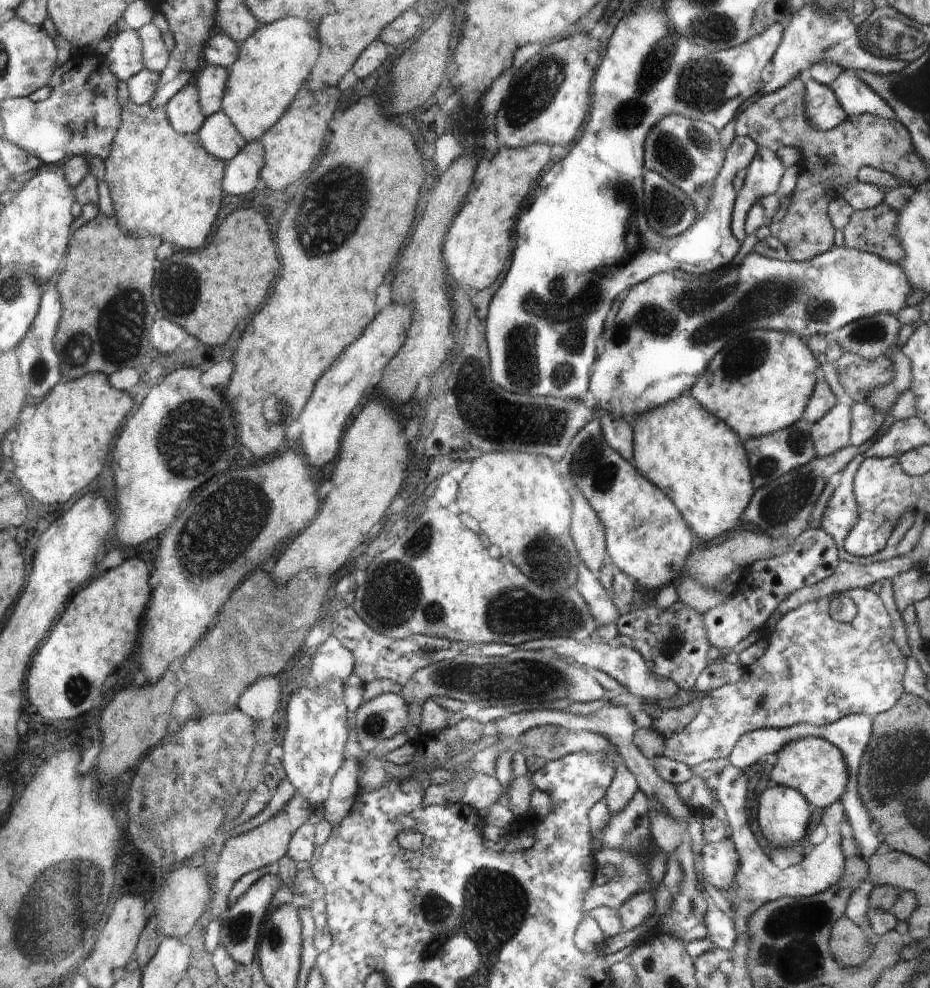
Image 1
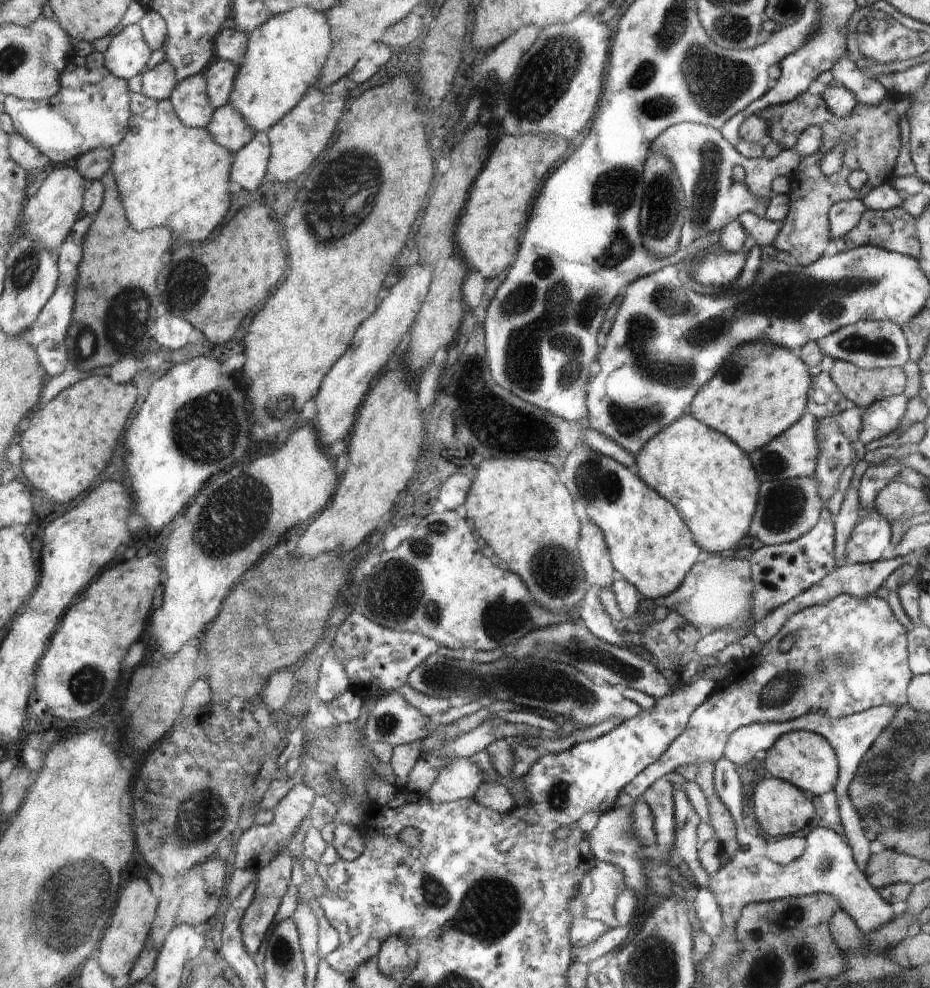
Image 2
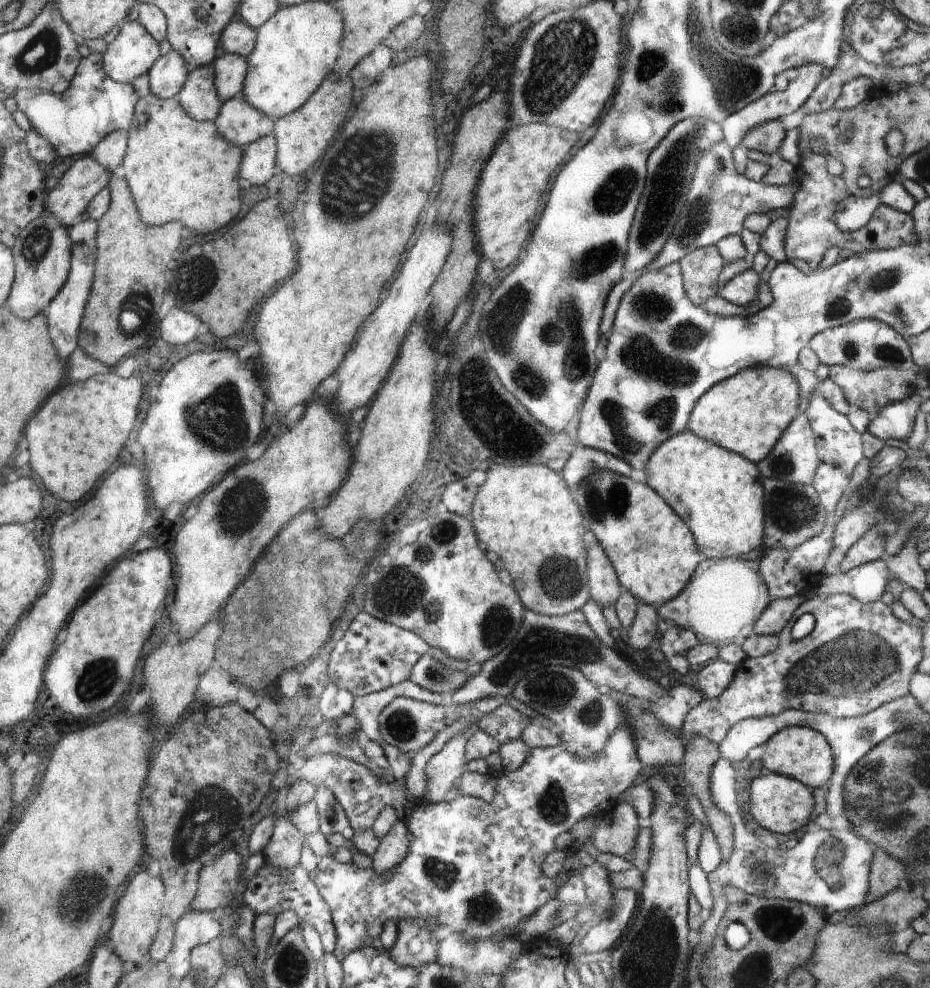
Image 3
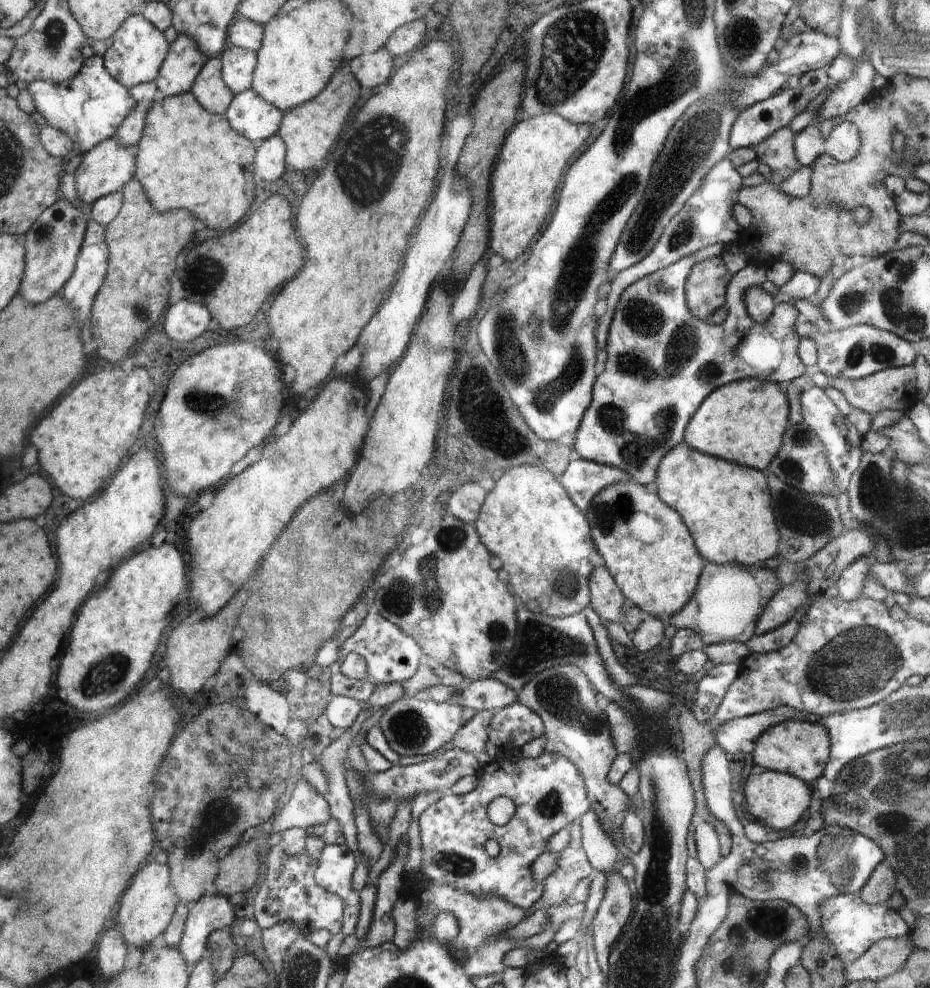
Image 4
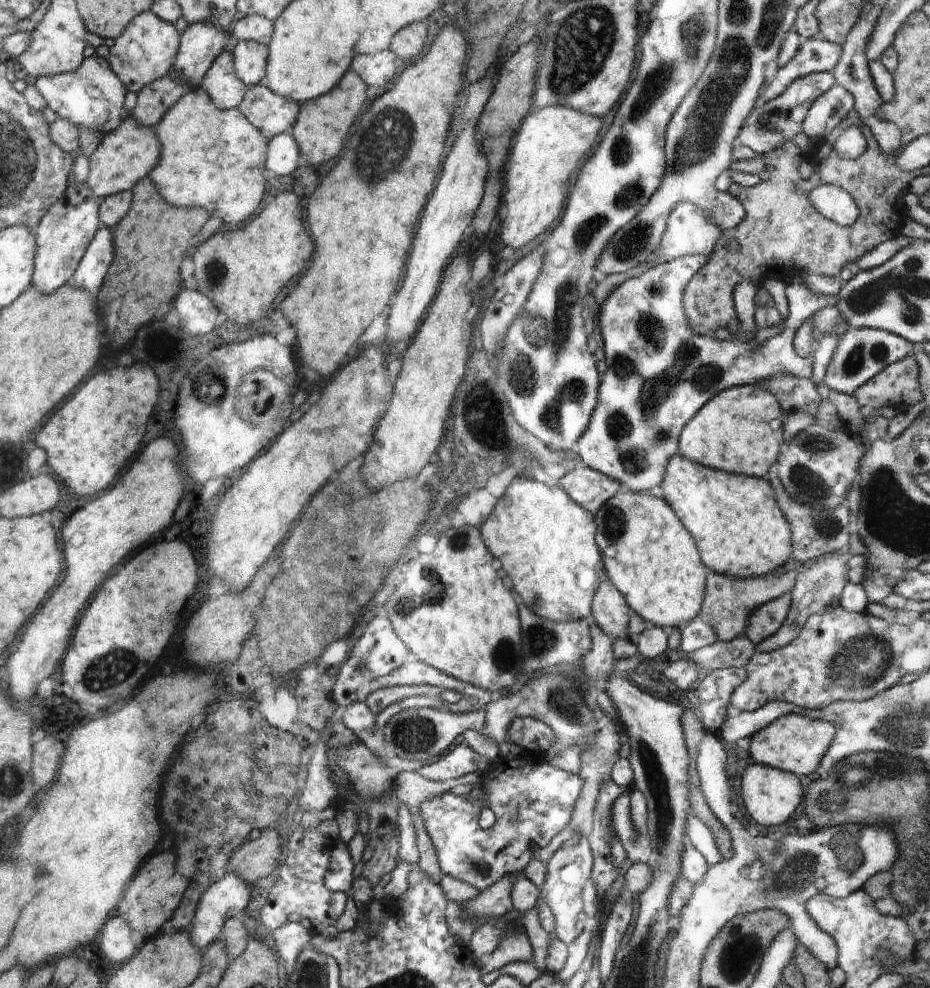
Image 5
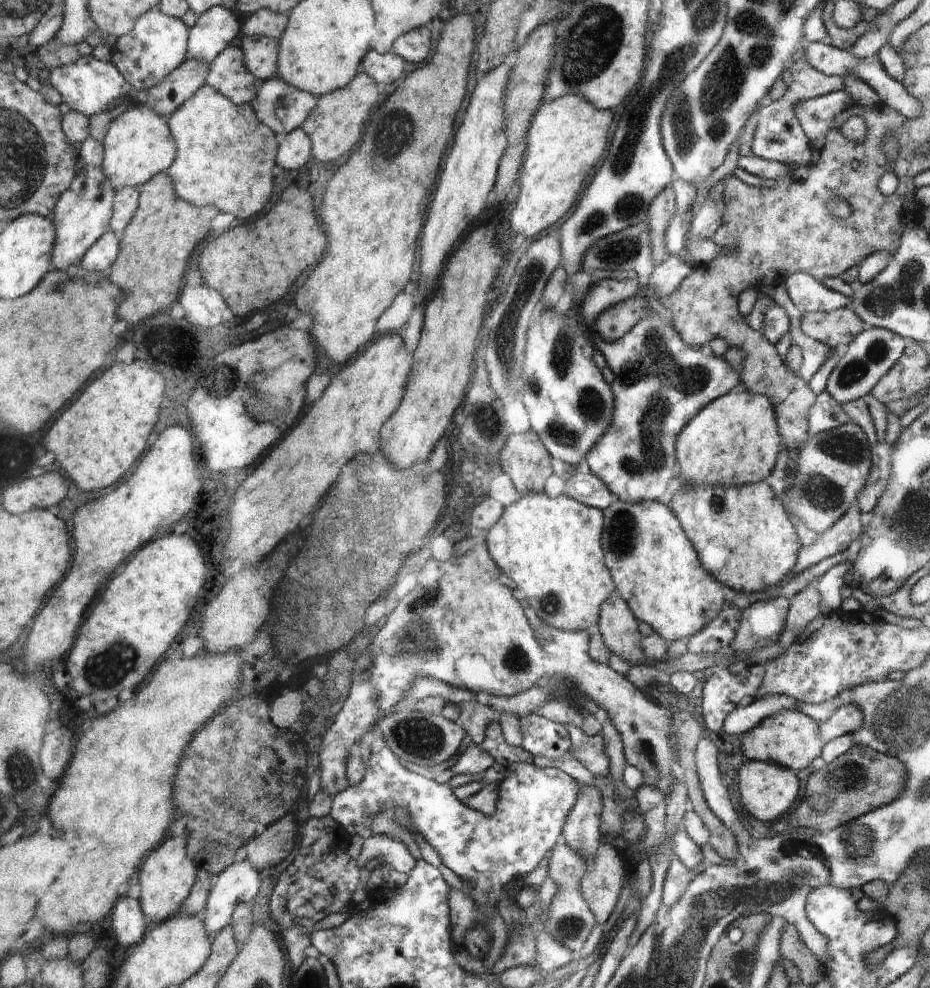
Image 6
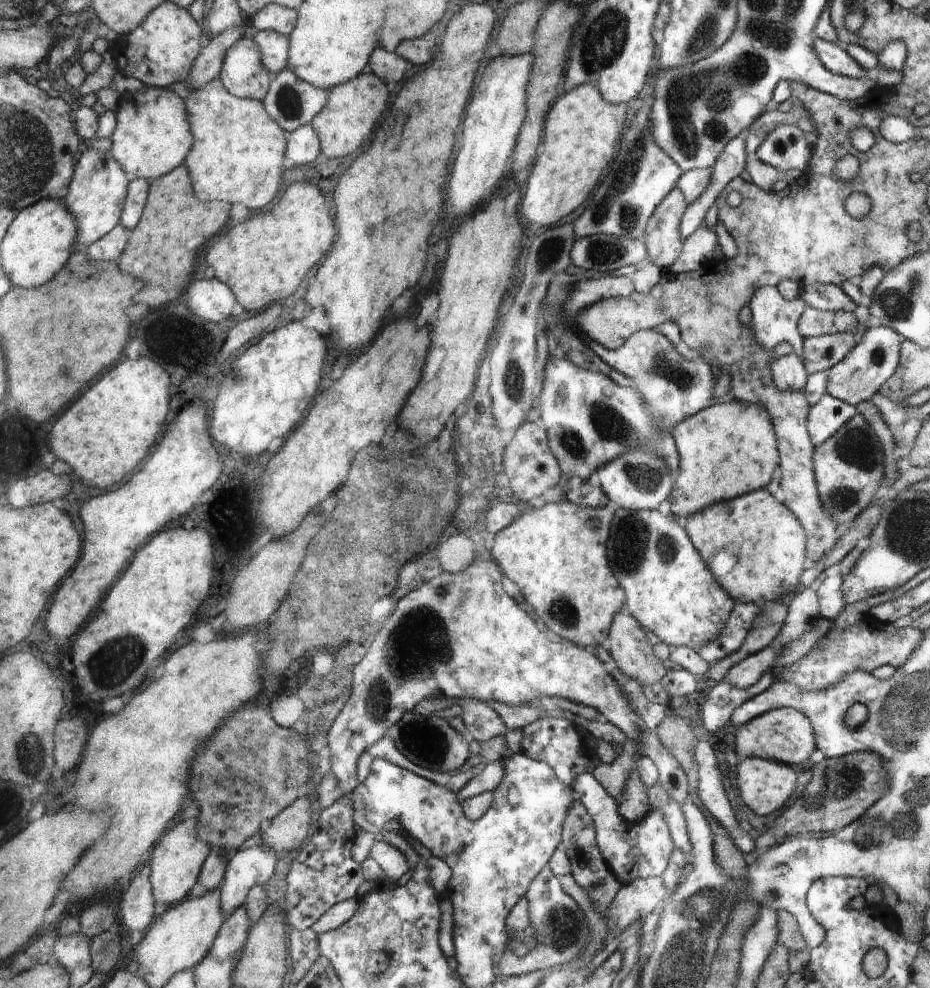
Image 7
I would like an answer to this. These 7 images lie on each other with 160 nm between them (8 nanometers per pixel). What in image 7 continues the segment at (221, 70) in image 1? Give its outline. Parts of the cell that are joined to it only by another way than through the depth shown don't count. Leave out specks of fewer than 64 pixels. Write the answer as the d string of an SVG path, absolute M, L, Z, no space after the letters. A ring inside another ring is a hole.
M261 30L252 37L252 40L260 47L263 66L271 72L272 76L282 72L290 64L291 45L288 35Z

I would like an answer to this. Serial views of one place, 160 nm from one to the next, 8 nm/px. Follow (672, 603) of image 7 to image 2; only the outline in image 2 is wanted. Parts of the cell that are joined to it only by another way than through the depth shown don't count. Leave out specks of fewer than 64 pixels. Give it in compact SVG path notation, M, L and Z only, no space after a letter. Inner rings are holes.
M580 442L566 457L560 471L564 484L582 508L584 518L588 518L602 531L615 570L622 574L622 578L629 582L642 598L659 602L683 584L682 580L686 580L686 572L690 572L695 566L694 562L698 560L700 548L690 534L690 529L682 522L682 518L678 516L678 512L668 500L656 494L654 488L649 487L628 467L596 451L588 450Z

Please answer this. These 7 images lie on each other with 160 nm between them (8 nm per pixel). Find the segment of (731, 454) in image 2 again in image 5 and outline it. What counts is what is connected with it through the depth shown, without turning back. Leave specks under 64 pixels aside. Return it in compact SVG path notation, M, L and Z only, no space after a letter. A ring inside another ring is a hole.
M677 453L668 462L660 488L662 498L668 498L668 502L676 506L675 514L684 518L683 526L696 534L695 542L700 542L699 554L704 554L704 562L708 562L712 572L732 579L749 579L773 572L790 558L794 549L790 526L766 478L708 468Z

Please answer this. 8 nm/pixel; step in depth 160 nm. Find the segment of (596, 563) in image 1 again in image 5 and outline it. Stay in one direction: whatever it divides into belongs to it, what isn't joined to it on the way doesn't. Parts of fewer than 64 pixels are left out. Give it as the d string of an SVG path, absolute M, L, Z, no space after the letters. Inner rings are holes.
M606 580L594 597L592 616L600 630L612 639L631 638L628 634L631 613L630 604L623 598L618 588L614 587L610 580Z

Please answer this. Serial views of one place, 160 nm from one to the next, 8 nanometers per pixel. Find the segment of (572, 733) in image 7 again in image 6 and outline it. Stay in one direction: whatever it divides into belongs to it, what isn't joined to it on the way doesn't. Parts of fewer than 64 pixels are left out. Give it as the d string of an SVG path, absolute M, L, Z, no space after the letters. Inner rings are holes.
M527 715L519 719L520 746L531 756L558 760L571 748L567 727L542 716Z

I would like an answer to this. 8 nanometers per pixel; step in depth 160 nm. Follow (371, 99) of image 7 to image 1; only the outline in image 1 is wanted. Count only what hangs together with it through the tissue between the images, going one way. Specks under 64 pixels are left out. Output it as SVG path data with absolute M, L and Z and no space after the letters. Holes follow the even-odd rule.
M336 86L314 94L306 91L291 102L292 110L288 110L288 114L283 114L280 122L276 122L276 126L271 126L267 130L268 134L263 134L264 138L261 138L260 142L265 152L265 163L261 170L261 178L266 182L266 188L282 190L284 186L296 182L306 170L312 168L318 156L318 148L322 148L324 144L324 132L336 110L338 100L340 92Z

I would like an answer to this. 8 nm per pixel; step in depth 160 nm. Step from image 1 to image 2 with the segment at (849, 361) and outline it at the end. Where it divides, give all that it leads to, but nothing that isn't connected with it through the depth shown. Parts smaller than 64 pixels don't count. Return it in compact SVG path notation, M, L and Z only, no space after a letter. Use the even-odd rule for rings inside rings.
M835 360L829 375L848 400L865 410L873 402L904 392L905 375L900 367L861 369L849 362Z

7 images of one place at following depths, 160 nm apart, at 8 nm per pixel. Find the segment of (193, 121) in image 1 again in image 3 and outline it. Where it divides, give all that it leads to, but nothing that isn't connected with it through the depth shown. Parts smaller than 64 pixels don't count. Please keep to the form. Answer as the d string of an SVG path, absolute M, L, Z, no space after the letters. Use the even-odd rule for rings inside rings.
M199 66L191 70L176 97L196 120L215 121L223 100L215 87L214 66Z

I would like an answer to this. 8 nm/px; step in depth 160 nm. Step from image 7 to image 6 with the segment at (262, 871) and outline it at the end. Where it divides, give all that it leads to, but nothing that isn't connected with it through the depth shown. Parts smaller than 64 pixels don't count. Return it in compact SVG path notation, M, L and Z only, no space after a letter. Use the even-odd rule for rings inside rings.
M248 860L233 863L230 869L224 870L216 876L208 894L205 910L201 915L208 934L213 937L220 930L225 929L234 917L236 906L252 902L259 895L261 888L262 875Z

